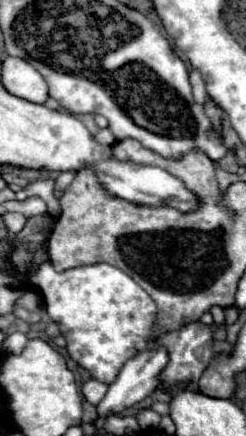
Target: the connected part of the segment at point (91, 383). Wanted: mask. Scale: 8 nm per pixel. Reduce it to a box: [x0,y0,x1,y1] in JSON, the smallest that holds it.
[83,379,107,405]

